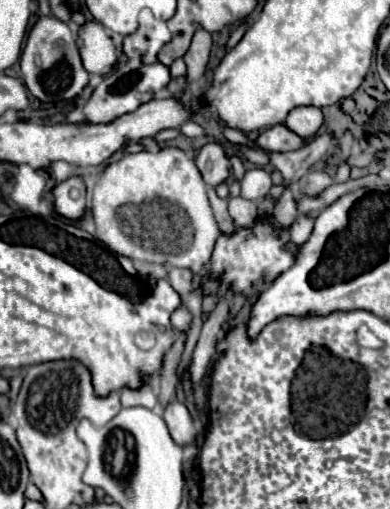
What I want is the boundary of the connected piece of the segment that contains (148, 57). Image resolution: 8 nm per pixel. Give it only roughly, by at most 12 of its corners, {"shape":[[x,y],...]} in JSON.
{"shape":[[153,41],[141,55],[141,63],[157,63],[157,53],[167,43]]}

